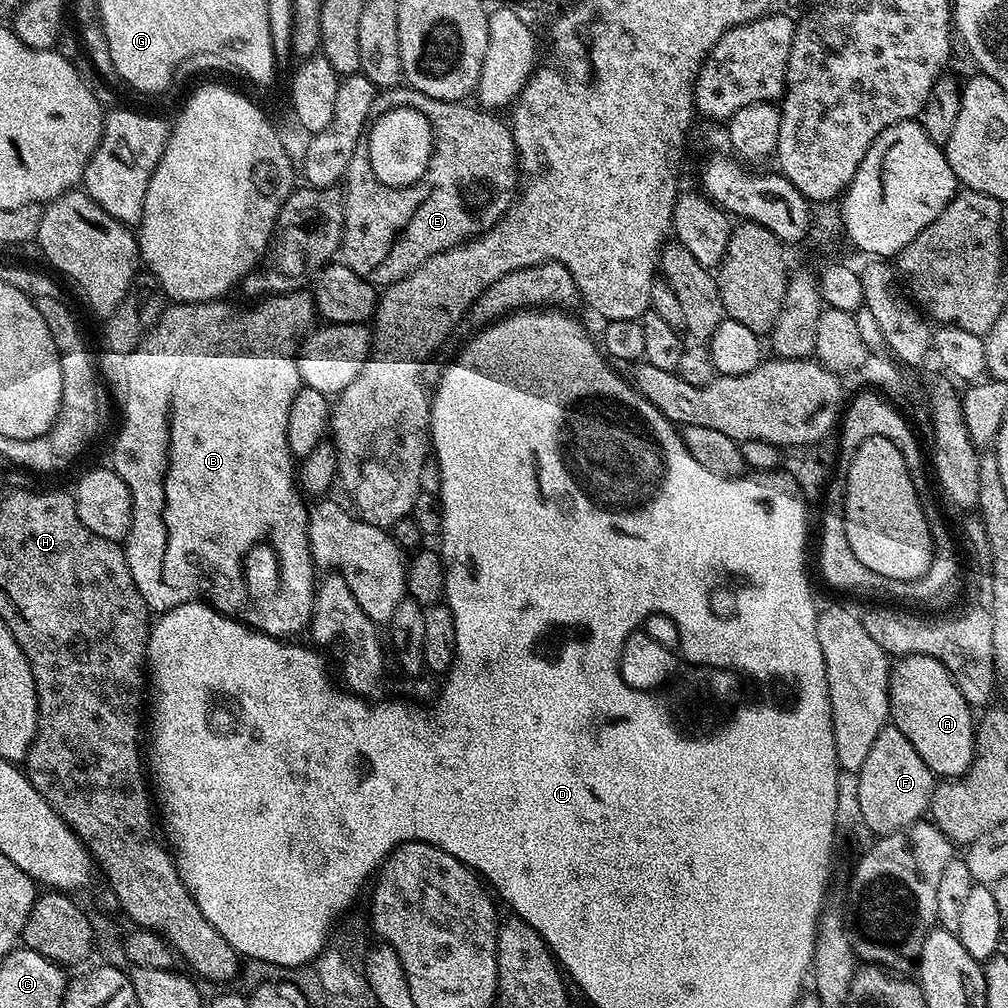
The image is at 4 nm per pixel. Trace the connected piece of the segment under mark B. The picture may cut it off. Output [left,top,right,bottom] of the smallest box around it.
[110,290,318,638]

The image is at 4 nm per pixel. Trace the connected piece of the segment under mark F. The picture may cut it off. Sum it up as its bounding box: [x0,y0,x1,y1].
[858,724,933,838]

